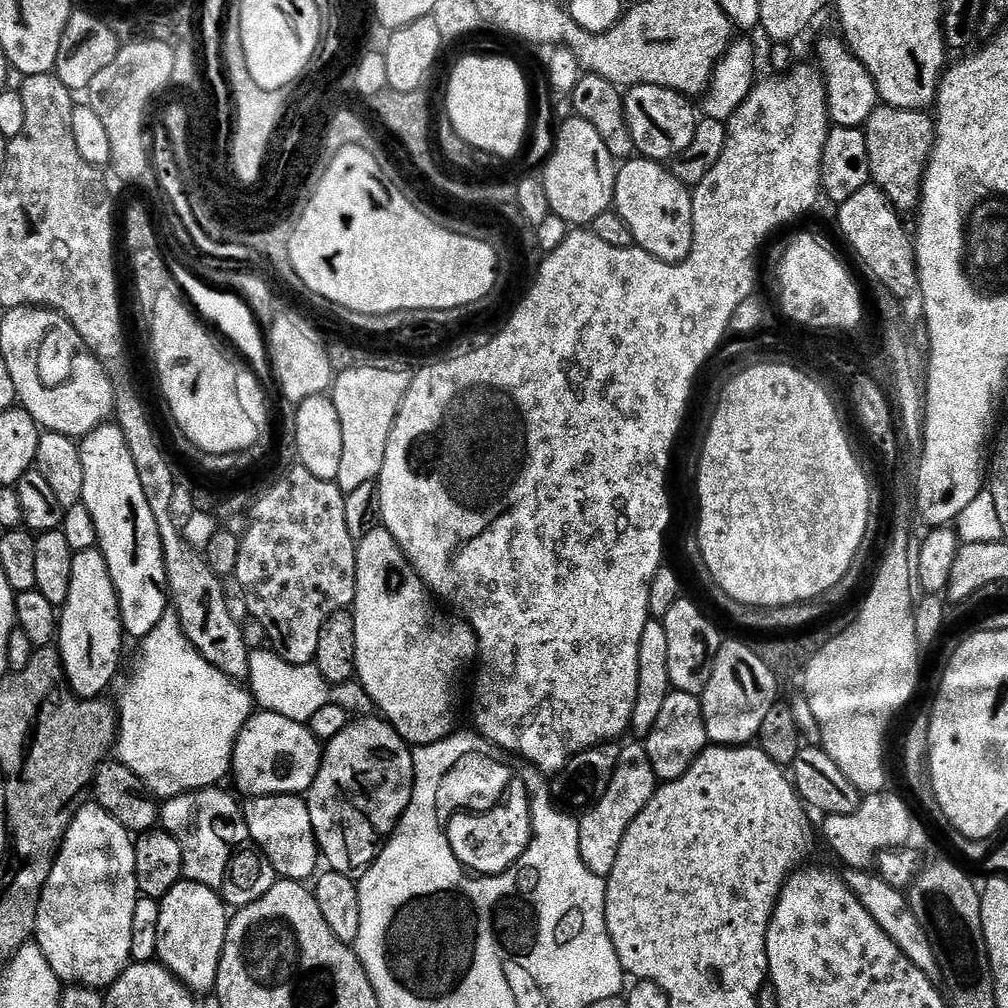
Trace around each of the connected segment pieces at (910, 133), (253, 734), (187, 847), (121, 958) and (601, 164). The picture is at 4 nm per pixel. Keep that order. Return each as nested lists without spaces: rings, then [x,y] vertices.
[[[879,104],[863,125],[869,151],[871,181],[899,213],[905,214],[919,203],[924,173],[936,144],[938,130],[929,113],[921,109],[896,108]]]
[[[263,710],[253,711],[236,735],[230,759],[230,776],[236,779],[236,784],[245,792],[245,797],[291,796],[307,793],[318,772],[322,755],[321,741],[316,741],[315,734],[308,727],[307,723],[291,720],[282,714]]]
[[[213,786],[183,792],[180,796],[165,799],[158,812],[163,831],[176,840],[181,851],[183,879],[192,880],[211,890],[219,890],[222,886],[232,853],[249,843],[241,805],[236,805],[232,797],[218,789]]]
[[[95,802],[82,805],[73,814],[68,829],[62,832],[58,851],[47,869],[44,886],[38,893],[34,921],[34,943],[61,985],[83,986],[91,990],[107,989],[132,960],[133,909],[130,900],[124,897],[124,891],[135,883],[132,849],[133,841],[126,829]]]
[[[570,114],[564,119],[557,132],[556,144],[540,173],[548,210],[562,218],[568,226],[584,228],[590,226],[598,216],[604,212],[615,199],[616,164],[610,158],[611,151],[601,138],[597,128],[577,114]]]

